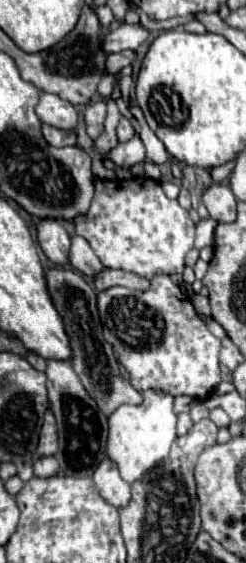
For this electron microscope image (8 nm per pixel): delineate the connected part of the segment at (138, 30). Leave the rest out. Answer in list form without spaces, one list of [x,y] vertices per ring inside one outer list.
[[[121,24],[117,30],[111,30],[103,38],[103,48],[111,52],[123,52],[123,50],[137,50],[147,38],[149,30],[141,24]]]

